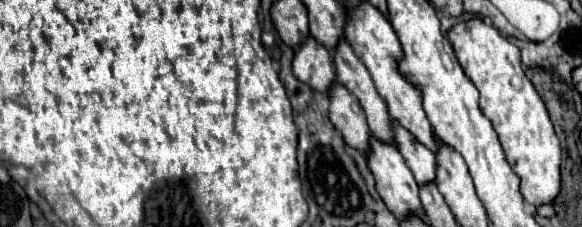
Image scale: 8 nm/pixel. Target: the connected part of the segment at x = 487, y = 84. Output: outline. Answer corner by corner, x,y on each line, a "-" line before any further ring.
479,17
457,23
447,33
455,55
479,91
479,109
493,123
503,151
521,179
521,195
529,205
551,203
561,189
561,147
547,109
531,81
525,77
519,47
507,41
493,25

